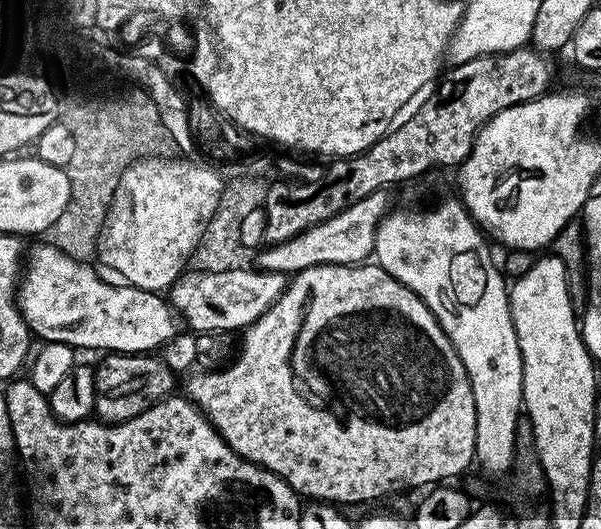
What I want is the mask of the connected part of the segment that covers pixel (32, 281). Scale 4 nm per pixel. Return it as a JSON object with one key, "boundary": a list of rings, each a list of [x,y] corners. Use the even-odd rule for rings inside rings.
{"boundary":[[[49,242],[36,245],[31,252],[29,249],[16,299],[26,325],[37,339],[39,336],[39,341],[64,343],[75,350],[103,348],[101,351],[106,354],[150,354],[179,335],[179,317],[159,293],[145,292],[139,288],[123,286],[121,283],[109,284],[108,281],[101,280],[90,267],[89,263],[74,260]]]}

